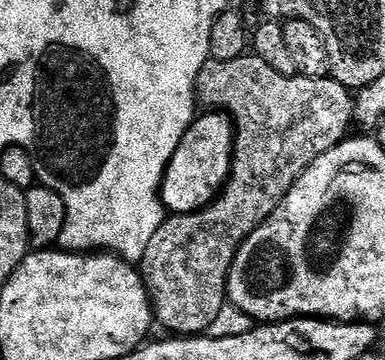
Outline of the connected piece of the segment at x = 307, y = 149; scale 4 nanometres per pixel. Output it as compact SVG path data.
M246 55L226 61L208 60L197 76L197 99L202 106L213 111L224 111L233 118L233 162L229 180L210 205L196 209L194 213L178 213L166 216L155 231L139 272L145 279L145 289L153 303L153 315L158 326L162 325L173 335L201 335L217 321L217 316L227 309L229 272L239 247L279 207L291 187L331 147L350 136L349 124L355 121L355 97L346 85L340 85L332 76L288 77L271 71L263 59Z

